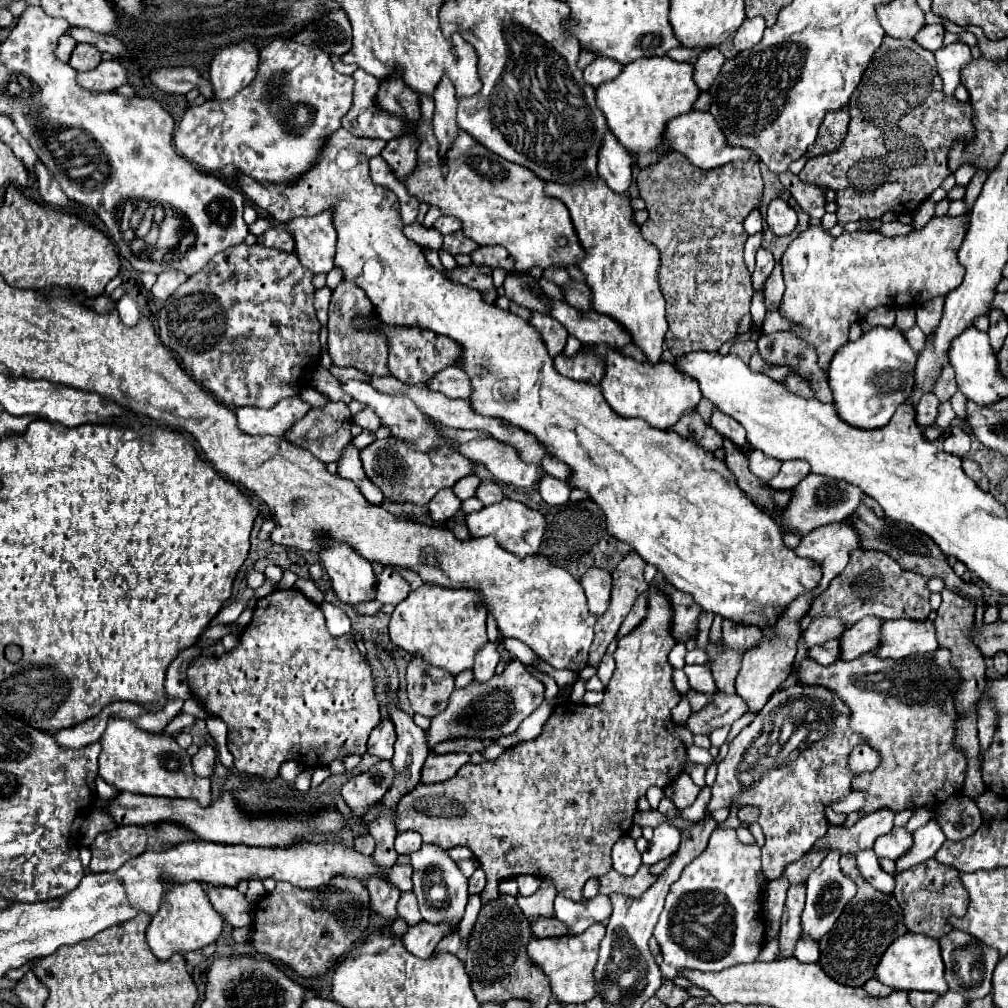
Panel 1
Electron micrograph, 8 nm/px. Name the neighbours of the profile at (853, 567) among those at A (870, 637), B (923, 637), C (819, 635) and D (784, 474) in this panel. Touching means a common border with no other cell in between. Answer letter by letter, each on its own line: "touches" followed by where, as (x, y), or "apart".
A: touches (865, 617)
B: touches (906, 618)
C: touches (832, 618)
D: apart

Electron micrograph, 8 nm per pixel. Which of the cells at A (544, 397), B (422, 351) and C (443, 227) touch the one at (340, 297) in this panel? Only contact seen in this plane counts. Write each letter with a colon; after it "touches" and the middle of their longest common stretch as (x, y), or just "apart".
A: touches (364, 293)
B: touches (388, 348)
C: apart

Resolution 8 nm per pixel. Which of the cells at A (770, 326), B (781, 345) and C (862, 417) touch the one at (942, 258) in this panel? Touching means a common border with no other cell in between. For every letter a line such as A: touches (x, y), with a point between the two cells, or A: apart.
A: touches (786, 318)
B: touches (812, 345)
C: touches (835, 353)

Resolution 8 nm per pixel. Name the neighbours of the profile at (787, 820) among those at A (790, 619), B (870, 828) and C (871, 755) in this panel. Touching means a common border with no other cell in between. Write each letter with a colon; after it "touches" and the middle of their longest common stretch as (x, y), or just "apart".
A: touches (768, 700)
B: touches (824, 834)
C: touches (848, 758)

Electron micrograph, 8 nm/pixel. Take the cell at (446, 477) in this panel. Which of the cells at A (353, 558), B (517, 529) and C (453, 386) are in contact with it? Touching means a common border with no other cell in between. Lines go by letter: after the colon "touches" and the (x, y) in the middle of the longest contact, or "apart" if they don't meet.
A: apart
B: apart
C: apart

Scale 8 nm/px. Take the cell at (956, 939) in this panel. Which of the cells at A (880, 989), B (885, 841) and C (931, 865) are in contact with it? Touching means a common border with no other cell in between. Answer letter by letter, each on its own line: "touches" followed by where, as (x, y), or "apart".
A: apart
B: apart
C: touches (946, 934)

